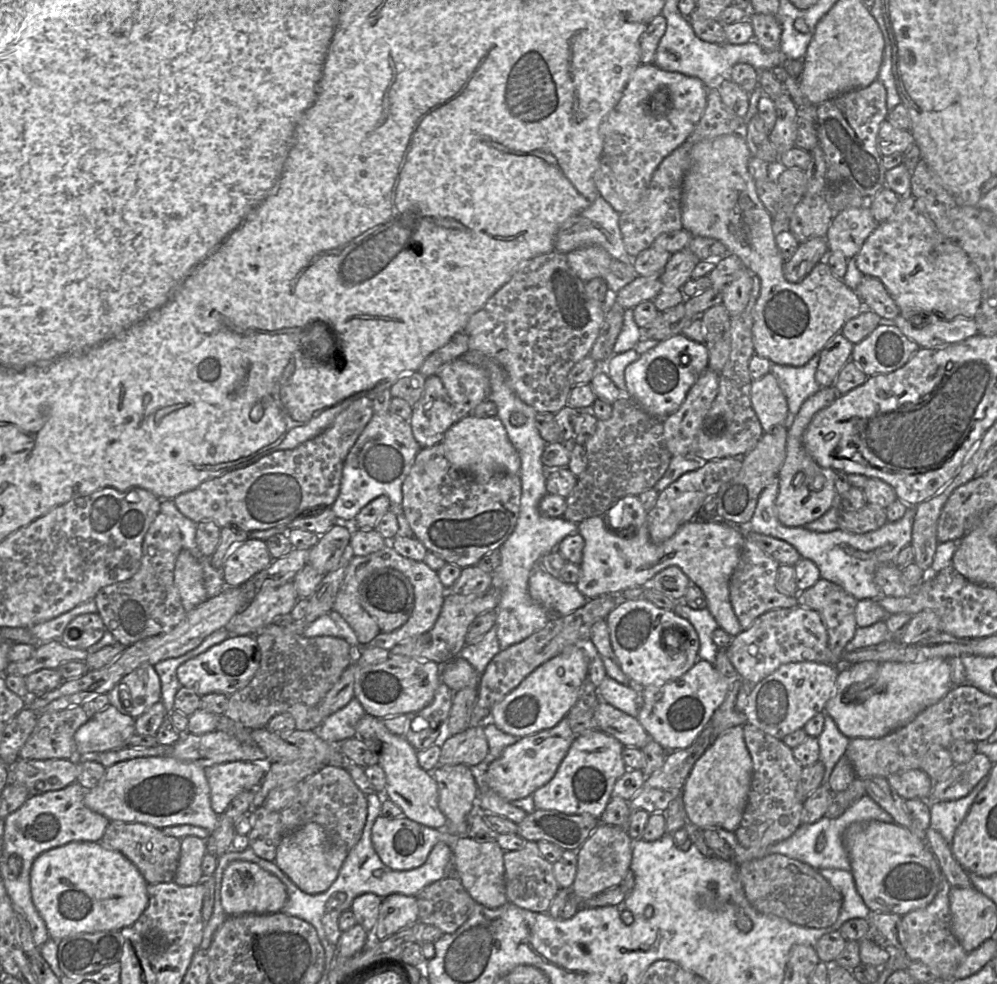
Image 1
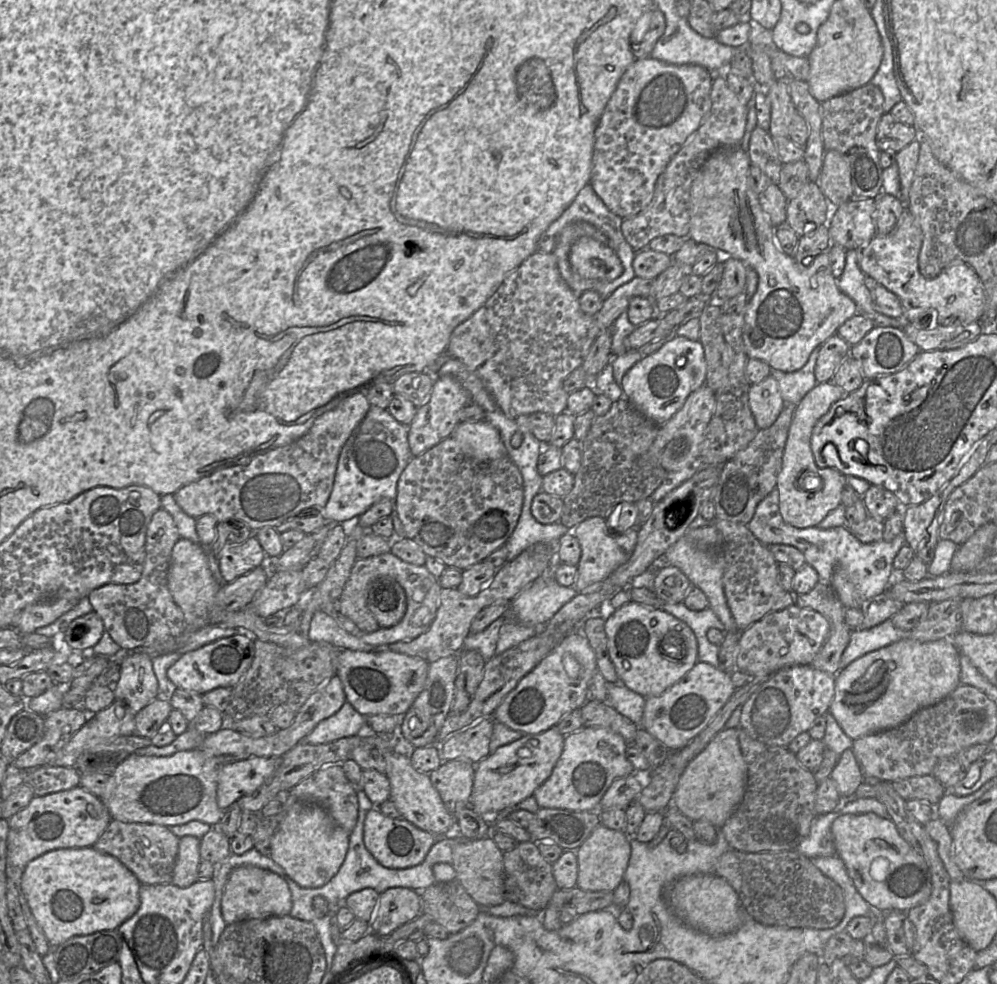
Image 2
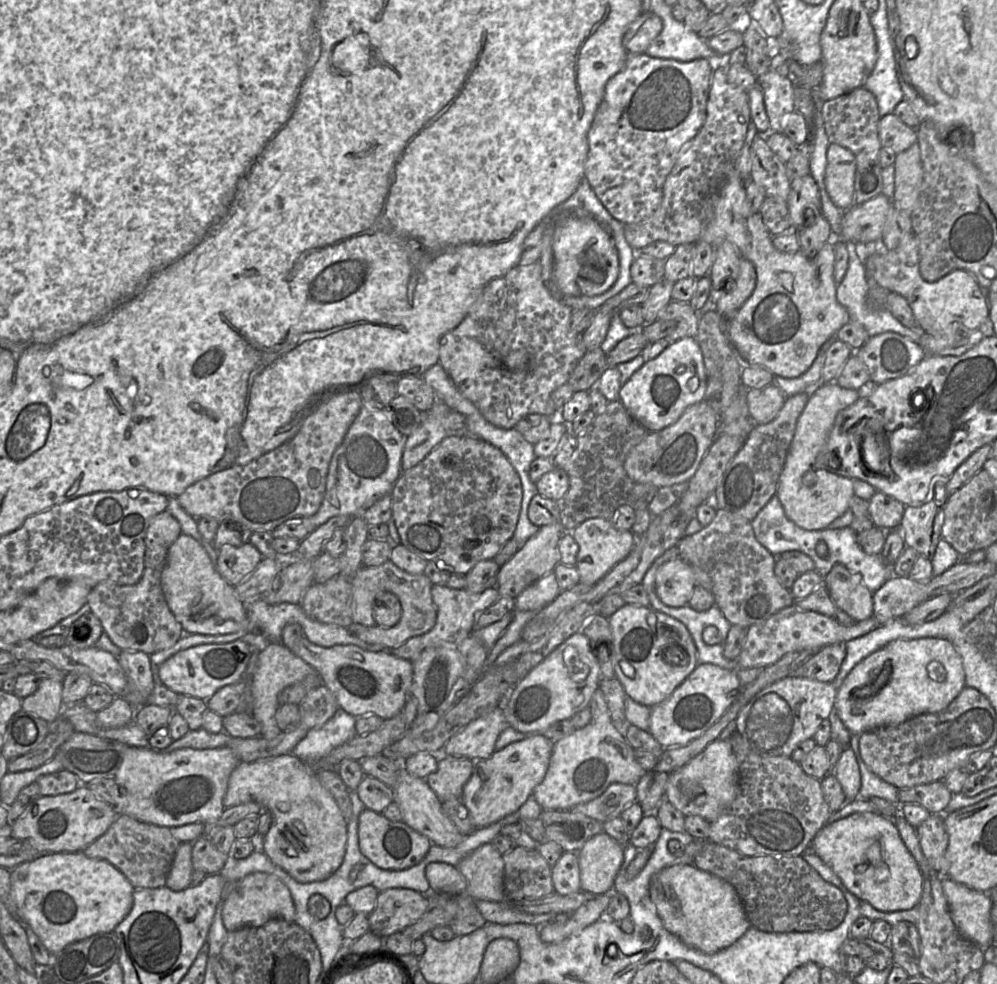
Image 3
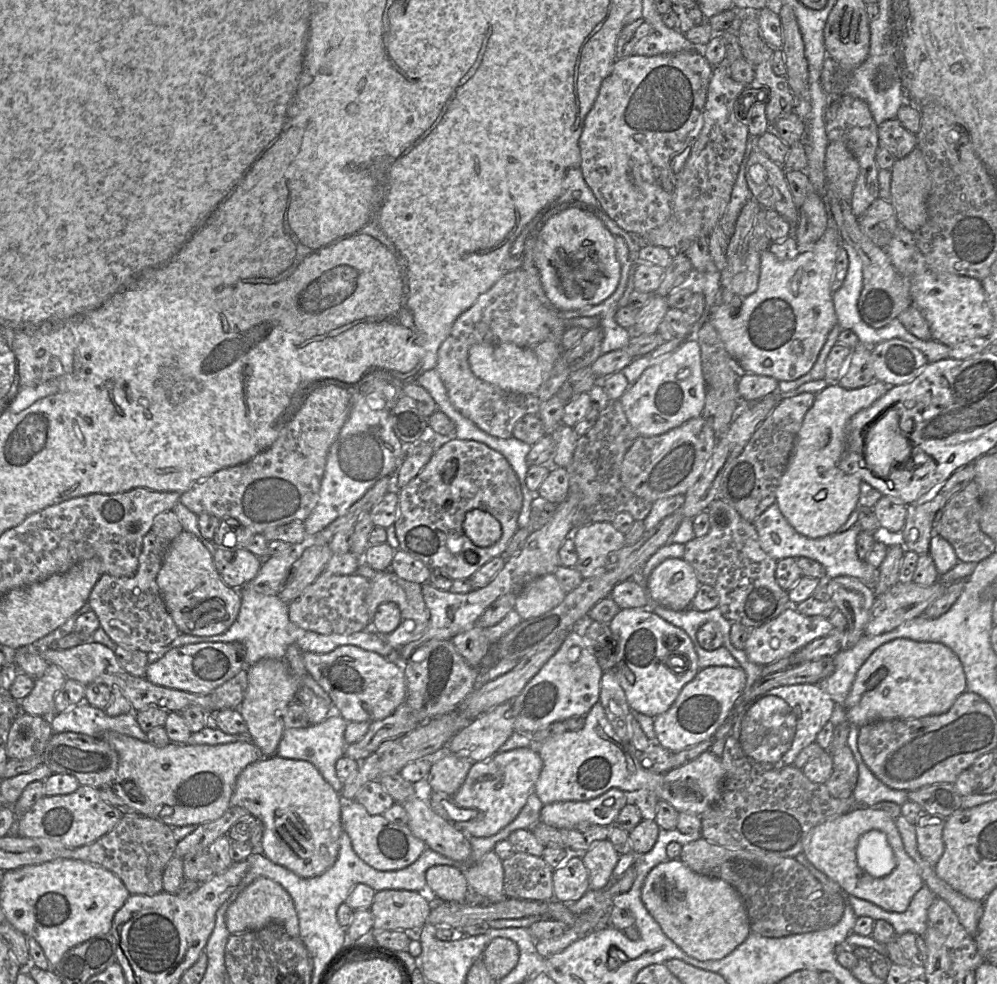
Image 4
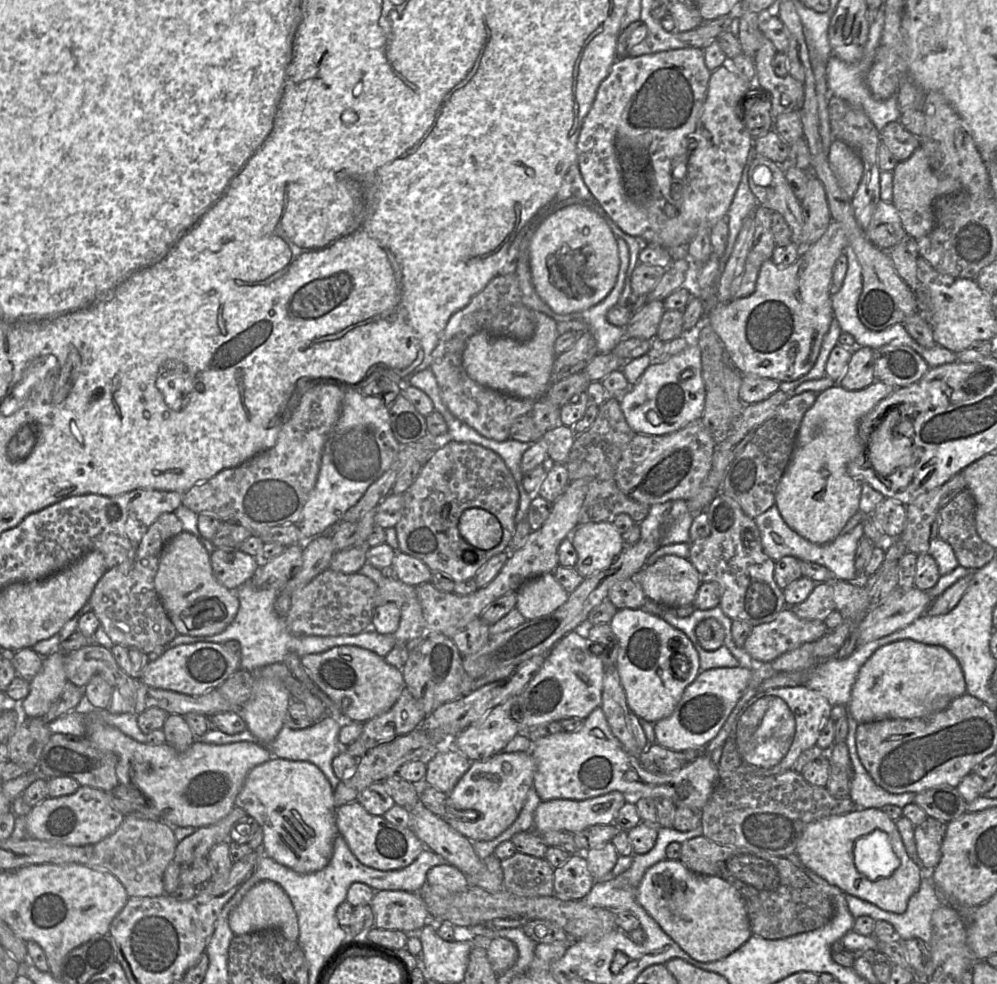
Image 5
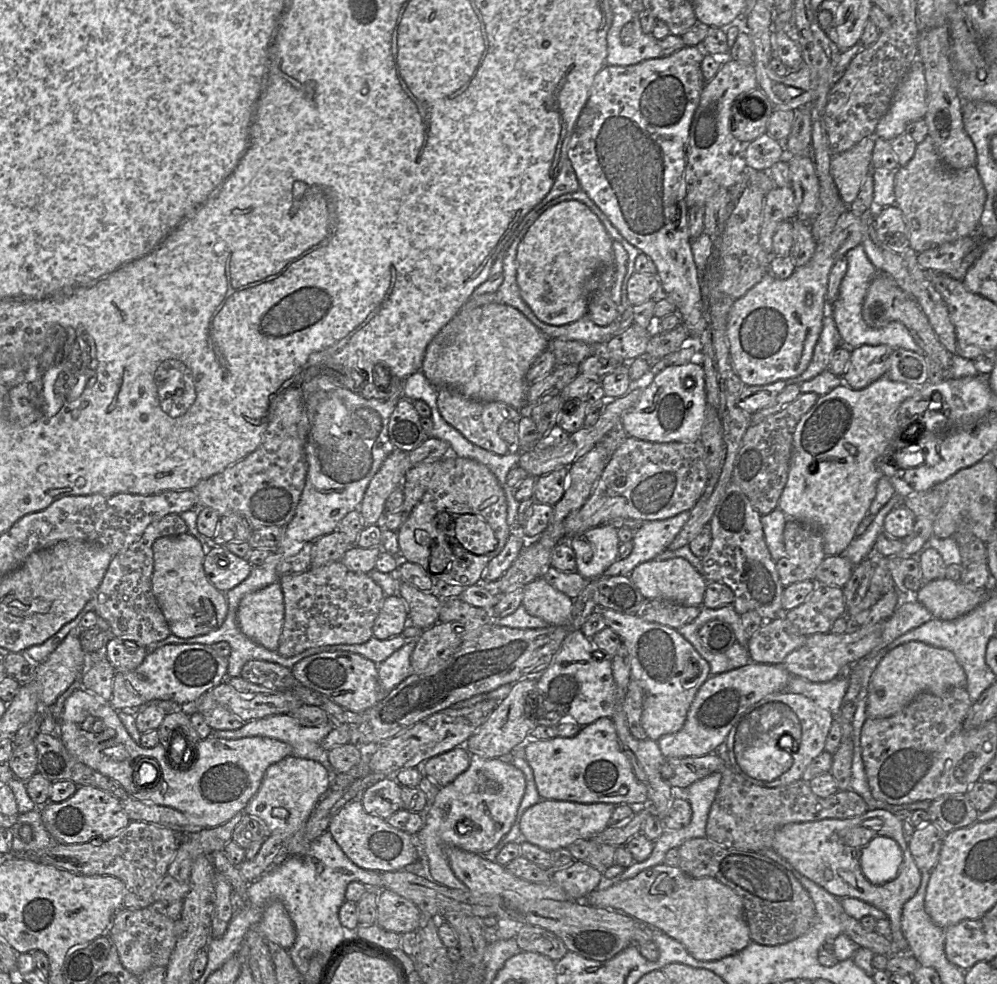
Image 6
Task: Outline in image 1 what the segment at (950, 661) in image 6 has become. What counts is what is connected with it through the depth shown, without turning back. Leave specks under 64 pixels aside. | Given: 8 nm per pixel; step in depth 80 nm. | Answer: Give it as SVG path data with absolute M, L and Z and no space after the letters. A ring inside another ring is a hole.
M947 658L921 662L862 661L838 672L834 694L824 712L849 739L881 738L910 723L924 709L942 700L953 687Z

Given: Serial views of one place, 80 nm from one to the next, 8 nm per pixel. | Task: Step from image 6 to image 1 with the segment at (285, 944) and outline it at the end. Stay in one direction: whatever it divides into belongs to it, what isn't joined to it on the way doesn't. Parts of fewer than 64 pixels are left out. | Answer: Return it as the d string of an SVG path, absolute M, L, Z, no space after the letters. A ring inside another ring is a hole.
M236 860L225 868L221 884L221 903L228 916L281 912L287 900L285 885L273 874L250 861Z

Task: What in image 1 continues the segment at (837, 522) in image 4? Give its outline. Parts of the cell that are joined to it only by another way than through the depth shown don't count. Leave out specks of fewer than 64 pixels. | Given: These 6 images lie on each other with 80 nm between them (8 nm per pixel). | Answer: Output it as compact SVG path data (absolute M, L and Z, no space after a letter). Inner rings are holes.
M833 386L821 387L802 404L799 412L794 417L790 418L786 442L786 458L777 476L779 487L779 493L776 499L777 516L780 522L785 526L804 527L807 523L820 518L838 502L835 489L836 471L832 468L819 466L806 452L803 443L804 432L813 416L818 411L832 404L838 396L839 393ZM816 475L824 477L823 487L819 491L812 490L808 486L808 478L812 478Z

